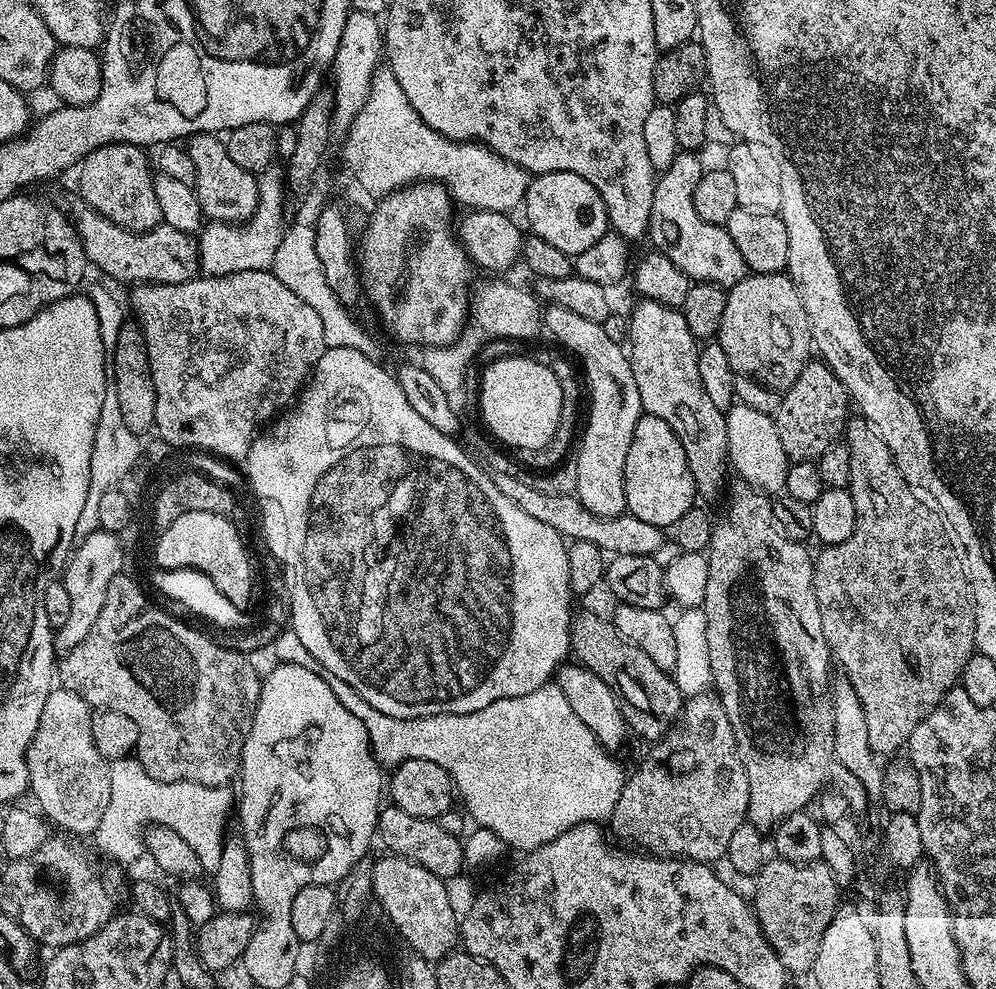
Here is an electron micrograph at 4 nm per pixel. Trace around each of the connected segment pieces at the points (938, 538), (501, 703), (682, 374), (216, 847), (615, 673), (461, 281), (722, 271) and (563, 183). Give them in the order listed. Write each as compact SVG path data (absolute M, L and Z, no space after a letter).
M852 418L849 419L846 425L846 443L848 449L850 450L850 482L848 483L847 490L854 498L854 510L856 511L856 529L854 534L850 534L850 538L846 538L846 542L838 542L837 544L830 544L824 547L821 547L818 555L815 557L812 569L814 570L814 594L818 598L818 610L822 614L822 630L824 631L824 637L828 643L829 653L834 657L835 663L836 660L840 663L840 668L842 671L843 679L846 679L850 682L850 686L854 690L854 694L858 694L858 702L862 702L862 710L866 714L866 735L870 738L870 746L872 751L877 754L883 754L883 752L892 752L888 754L896 754L896 752L905 747L910 738L910 734L914 730L914 726L918 726L918 722L922 722L922 718L926 718L935 708L944 701L944 696L954 687L957 687L960 675L962 670L966 666L966 662L972 656L972 653L976 651L976 614L973 608L973 605L970 603L970 581L966 571L966 565L964 562L963 555L954 543L953 537L950 535L950 529L947 524L944 522L943 516L940 515L939 511L927 499L921 498L916 489L910 487L906 482L906 478L898 470L896 465L896 460L892 456L892 451L886 446L886 442L882 442L882 438L876 435L875 431L870 427L867 420L863 418Z
M329 679L328 685L330 690L334 690L334 698L338 698L338 702L342 702L342 706L346 706L346 710L350 710L350 714L354 714L354 718L358 718L358 722L362 722L362 726L366 726L366 734L370 738L372 752L376 755L376 761L380 763L381 769L391 770L397 768L402 762L413 760L414 758L422 758L426 762L434 762L438 766L442 766L442 770L446 770L450 774L459 803L461 800L464 803L465 810L472 815L474 822L472 824L492 831L504 846L509 849L510 847L517 848L517 853L530 853L538 846L558 838L558 834L570 830L576 824L607 821L611 817L614 806L624 789L626 772L620 769L620 764L616 761L617 757L609 752L607 748L602 747L598 742L598 738L594 738L594 734L590 734L590 729L578 719L578 714L574 714L574 710L570 710L570 702L566 702L566 694L562 694L562 690L555 686L545 686L538 690L530 690L530 694L518 694L518 698L502 698L498 702L490 702L490 706L486 706L486 710L474 710L474 714L390 718L386 714L382 714L382 710L374 710L374 706L370 706L370 702L366 702L362 698L362 694L358 694L354 690L354 686L334 679Z
M637 299L636 309L628 316L628 338L626 351L632 361L634 382L638 382L638 398L642 398L642 409L647 415L662 418L666 426L674 430L682 450L686 450L686 462L690 462L690 474L694 478L697 497L701 501L712 500L724 488L724 475L729 475L728 443L726 442L726 415L714 406L706 395L706 386L698 375L698 354L700 349L690 326L686 326L683 311L668 307L657 301Z
M135 758L111 761L108 764L108 777L110 803L102 813L102 822L98 822L94 839L110 859L120 864L132 864L140 855L143 857L146 849L142 829L145 826L159 826L174 830L174 834L178 834L178 838L182 838L182 842L186 842L186 846L198 854L198 862L202 862L205 873L215 874L219 870L226 839L224 823L228 820L228 811L234 808L231 787L215 788L181 780L158 782L146 774L140 761Z
M577 611L568 627L568 643L571 655L610 686L620 701L625 722L635 735L637 732L647 742L661 740L680 719L682 693L675 679L642 654L638 646L622 638L607 615Z
M422 180L391 192L377 204L380 205L371 209L368 225L358 236L358 271L363 295L380 315L381 326L394 339L404 344L423 346L454 343L470 320L470 289L474 284L474 268L467 250L458 243L454 231L452 195L443 184L435 180Z
M681 150L670 162L670 166L656 177L654 186L654 202L650 206L650 222L646 233L647 239L652 239L651 247L661 252L674 262L678 270L685 273L692 282L703 282L706 284L719 284L721 288L728 290L739 280L749 275L746 262L742 262L742 254L738 254L738 246L734 246L734 238L730 238L727 227L702 222L694 210L694 186L698 186L698 178L702 178L705 165L700 165L700 160L695 151Z
M551 172L533 175L524 195L522 213L528 219L531 235L546 238L550 246L558 246L568 256L575 258L610 232L608 208L598 190L573 172Z

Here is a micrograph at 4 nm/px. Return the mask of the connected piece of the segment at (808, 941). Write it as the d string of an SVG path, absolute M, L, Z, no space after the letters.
M772 858L755 873L756 897L750 903L756 913L756 921L770 942L774 954L789 973L811 973L814 958L818 958L818 946L830 918L841 907L842 890L837 886L834 874L825 864L795 864L789 860Z

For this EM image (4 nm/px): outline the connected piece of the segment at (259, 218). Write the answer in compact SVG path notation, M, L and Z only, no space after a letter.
M273 166L268 171L259 173L258 206L247 222L243 224L208 222L203 225L198 236L198 243L200 245L200 267L205 273L209 272L212 276L223 278L246 270L271 269L286 229L286 221L284 222L286 184L282 179L281 169L279 172L278 168Z

